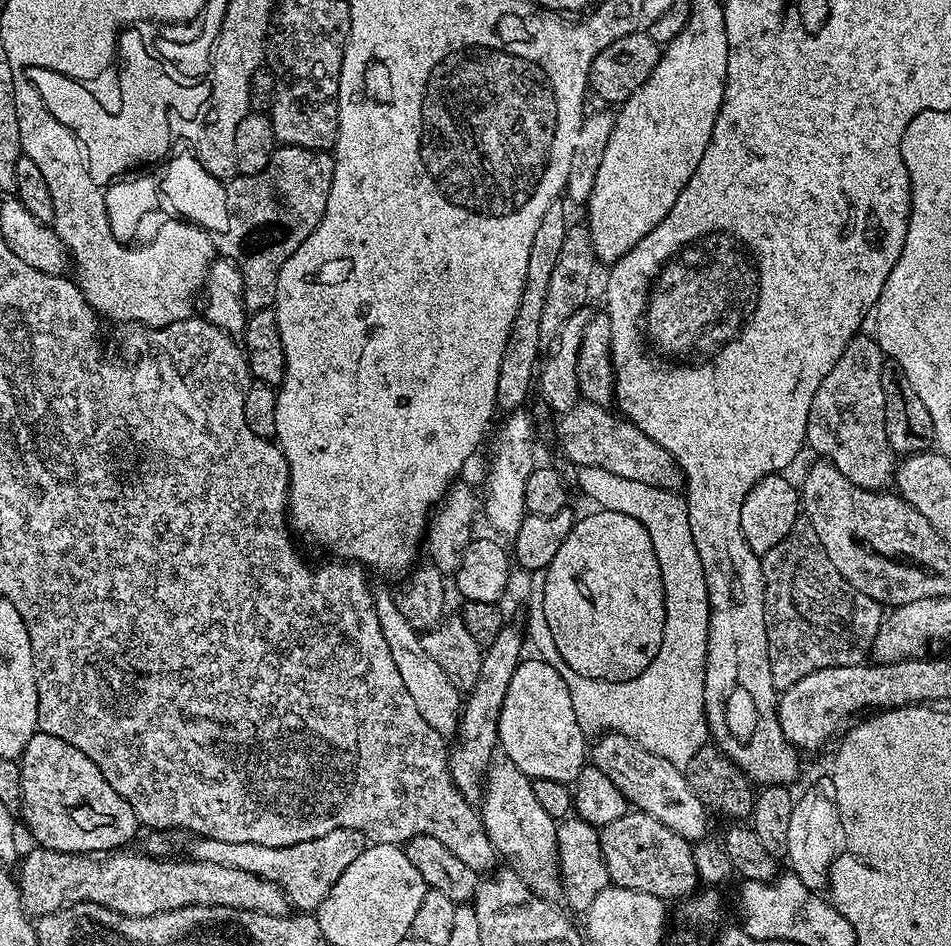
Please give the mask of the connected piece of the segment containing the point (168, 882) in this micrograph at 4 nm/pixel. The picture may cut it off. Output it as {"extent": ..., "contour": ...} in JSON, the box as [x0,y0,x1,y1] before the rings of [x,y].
{"extent":[16,847,290,916],"contour":[[[33,847],[21,859],[16,881],[25,911],[34,916],[56,912],[71,904],[101,904],[123,916],[153,916],[186,906],[226,906],[238,910],[286,916],[290,901],[273,880],[229,864],[209,860],[172,860],[151,855],[127,856],[127,851],[99,858],[83,853]]]}

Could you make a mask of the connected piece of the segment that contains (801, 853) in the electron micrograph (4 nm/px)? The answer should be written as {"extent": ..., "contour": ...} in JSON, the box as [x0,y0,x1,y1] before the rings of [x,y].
{"extent":[786,774,844,893],"contour":[[[824,774],[821,780],[816,780],[801,796],[795,797],[790,814],[790,834],[788,835],[788,851],[786,861],[790,867],[791,875],[797,876],[811,892],[823,893],[829,887],[832,874],[832,863],[840,855],[840,850],[844,846],[844,827],[840,821],[840,811],[838,802],[834,794],[834,782],[831,775]]]}

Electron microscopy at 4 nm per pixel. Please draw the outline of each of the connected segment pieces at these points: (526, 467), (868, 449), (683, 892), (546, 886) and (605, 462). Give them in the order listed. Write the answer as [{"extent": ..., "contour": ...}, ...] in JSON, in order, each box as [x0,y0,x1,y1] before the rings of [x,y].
[{"extent":[482,410,541,542],"contour":[[[517,410],[507,413],[503,417],[504,425],[496,436],[496,449],[492,452],[492,461],[488,464],[488,485],[482,492],[482,516],[488,519],[501,541],[510,542],[518,534],[518,526],[522,526],[526,509],[524,494],[526,492],[526,478],[535,468],[541,467],[540,452],[536,449],[536,428],[527,416],[527,411]]]},{"extent":[806,334,894,490],"contour":[[[857,334],[842,350],[842,358],[834,362],[834,370],[822,378],[822,386],[814,394],[814,402],[810,402],[810,414],[806,422],[806,444],[850,482],[863,488],[884,490],[894,480],[894,453],[886,438],[886,398],[882,398],[882,366],[885,354],[878,342],[871,336]]]},{"extent":[599,810,701,902],"contour":[[[629,810],[622,818],[599,829],[599,834],[604,865],[615,887],[642,890],[665,902],[679,901],[697,891],[701,878],[695,866],[693,845],[674,834],[670,826],[662,826],[658,818]]]},{"extent":[482,762,562,901],"contour":[[[507,762],[493,763],[488,769],[486,783],[482,789],[482,819],[484,821],[484,832],[490,838],[492,847],[496,849],[501,857],[504,856],[509,865],[514,869],[517,876],[527,884],[533,897],[555,901],[562,892],[562,877],[560,874],[560,851],[558,850],[558,842],[556,841],[557,821],[550,818],[550,814],[546,814],[546,810],[542,810],[542,806],[538,803],[538,798],[534,798],[534,790],[532,789],[532,780],[526,774],[522,774],[522,770],[518,770],[518,766]]]},{"extent":[556,402,682,490],"contour":[[[578,402],[569,412],[563,413],[559,420],[556,436],[560,439],[560,448],[565,458],[575,466],[598,466],[602,470],[610,470],[610,474],[618,474],[618,478],[634,478],[634,482],[646,482],[646,486],[655,488],[676,490],[679,484],[681,487],[682,473],[676,467],[672,455],[615,411]]]}]

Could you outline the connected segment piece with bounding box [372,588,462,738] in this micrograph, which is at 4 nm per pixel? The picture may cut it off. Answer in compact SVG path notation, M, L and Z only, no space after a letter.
M376 588L372 593L374 610L378 614L378 626L382 626L382 638L386 638L386 646L390 646L390 658L394 658L394 666L398 666L398 674L402 674L402 683L410 690L410 698L414 698L414 706L418 706L418 714L430 722L430 726L440 736L448 738L460 727L462 715L462 692L450 682L446 670L422 650L421 633L406 618L402 618L402 610L398 610L396 597L384 588Z

